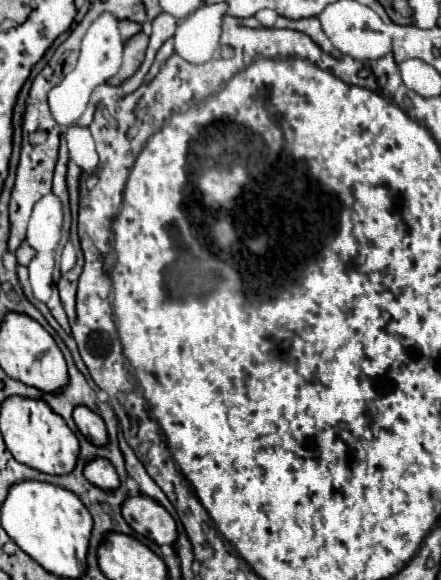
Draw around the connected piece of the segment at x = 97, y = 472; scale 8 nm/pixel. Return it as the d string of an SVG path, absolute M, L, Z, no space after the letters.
M92 457L84 463L84 477L90 483L96 483L98 487L118 487L120 483L112 463L102 457Z

